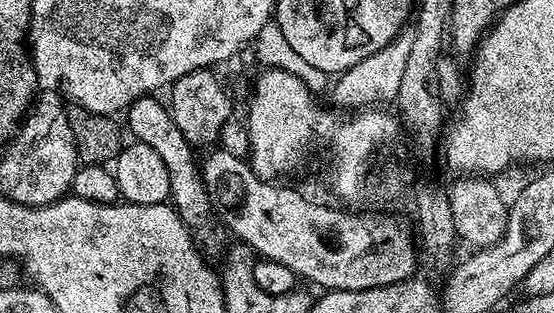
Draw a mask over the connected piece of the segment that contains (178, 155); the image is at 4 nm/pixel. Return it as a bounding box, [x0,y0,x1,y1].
[125,94,225,250]

